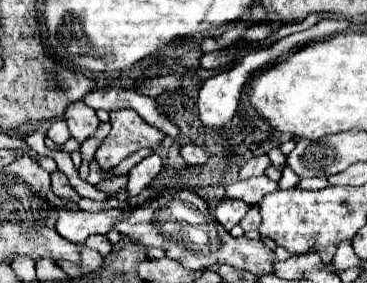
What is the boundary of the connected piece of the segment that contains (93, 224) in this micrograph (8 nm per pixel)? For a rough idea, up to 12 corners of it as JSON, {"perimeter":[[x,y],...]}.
{"perimeter":[[132,207],[62,211],[56,229],[72,243],[106,235]]}

